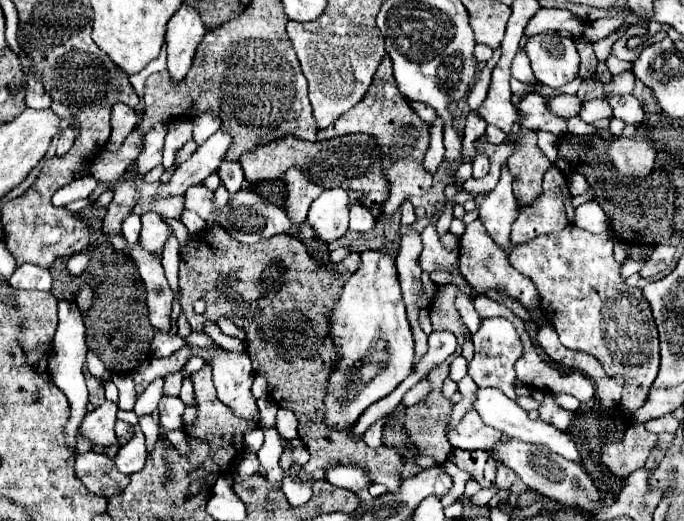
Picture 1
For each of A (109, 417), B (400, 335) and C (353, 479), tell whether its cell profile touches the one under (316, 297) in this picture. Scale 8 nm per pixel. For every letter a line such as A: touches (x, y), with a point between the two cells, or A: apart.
A: apart
B: touches (335, 351)
C: touches (352, 465)

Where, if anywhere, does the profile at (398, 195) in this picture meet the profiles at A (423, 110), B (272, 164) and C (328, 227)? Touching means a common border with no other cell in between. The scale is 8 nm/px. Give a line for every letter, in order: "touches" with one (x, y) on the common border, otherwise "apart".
A: touches (417, 113)
B: touches (381, 157)
C: apart

